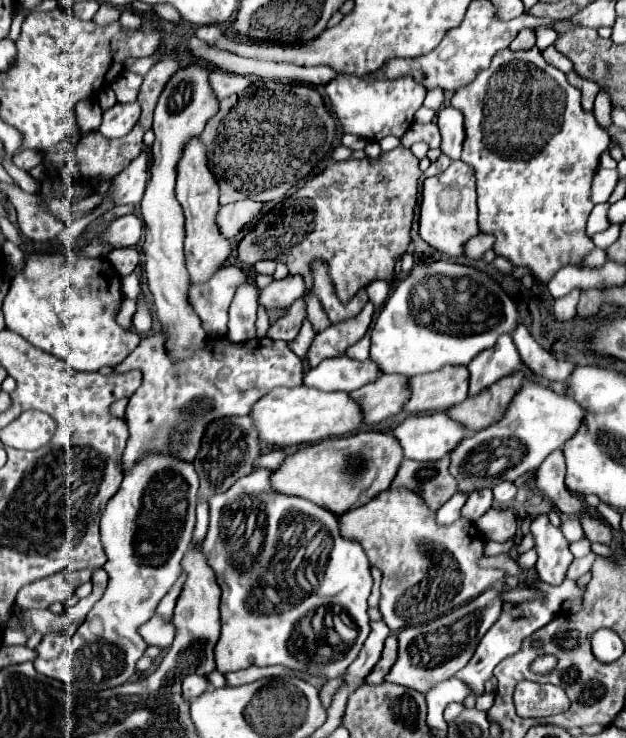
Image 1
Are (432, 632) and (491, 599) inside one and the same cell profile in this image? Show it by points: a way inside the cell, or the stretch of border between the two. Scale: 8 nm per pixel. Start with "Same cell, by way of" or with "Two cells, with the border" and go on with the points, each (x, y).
Same cell, by way of (432, 628)

